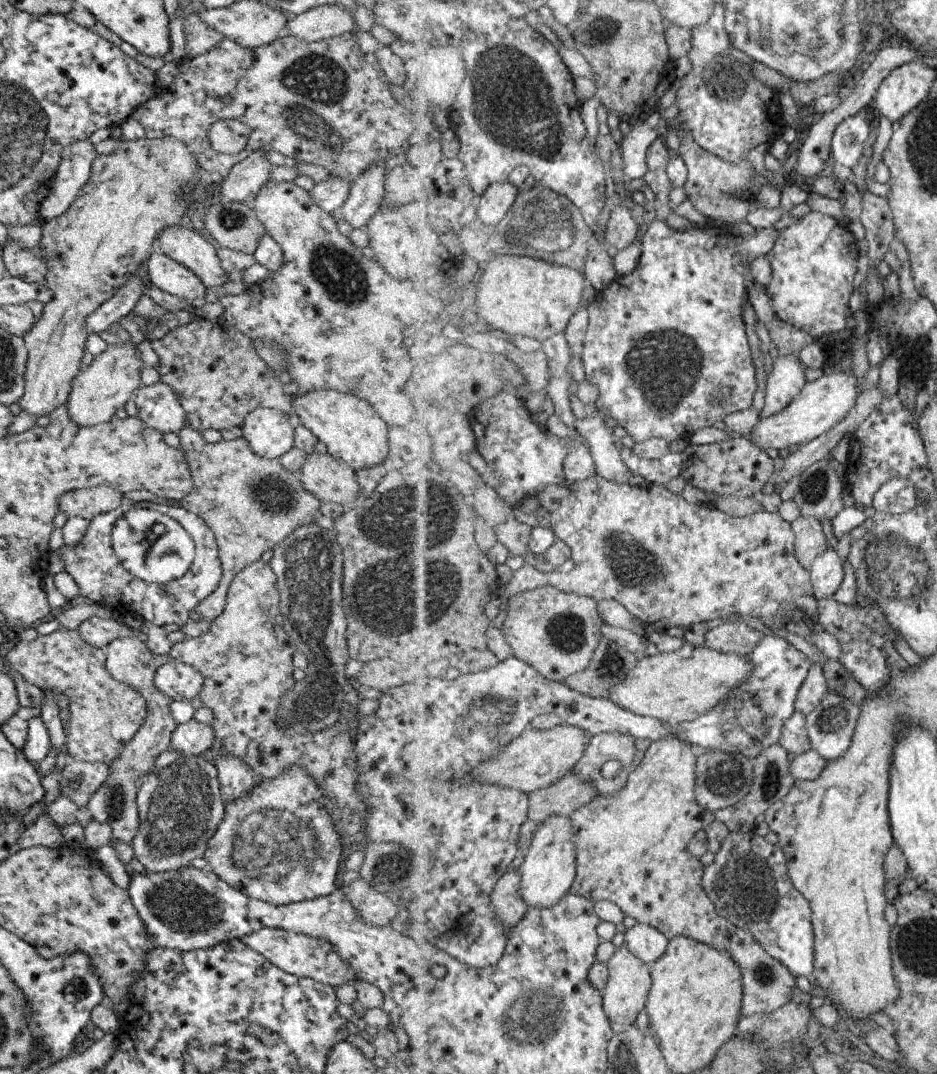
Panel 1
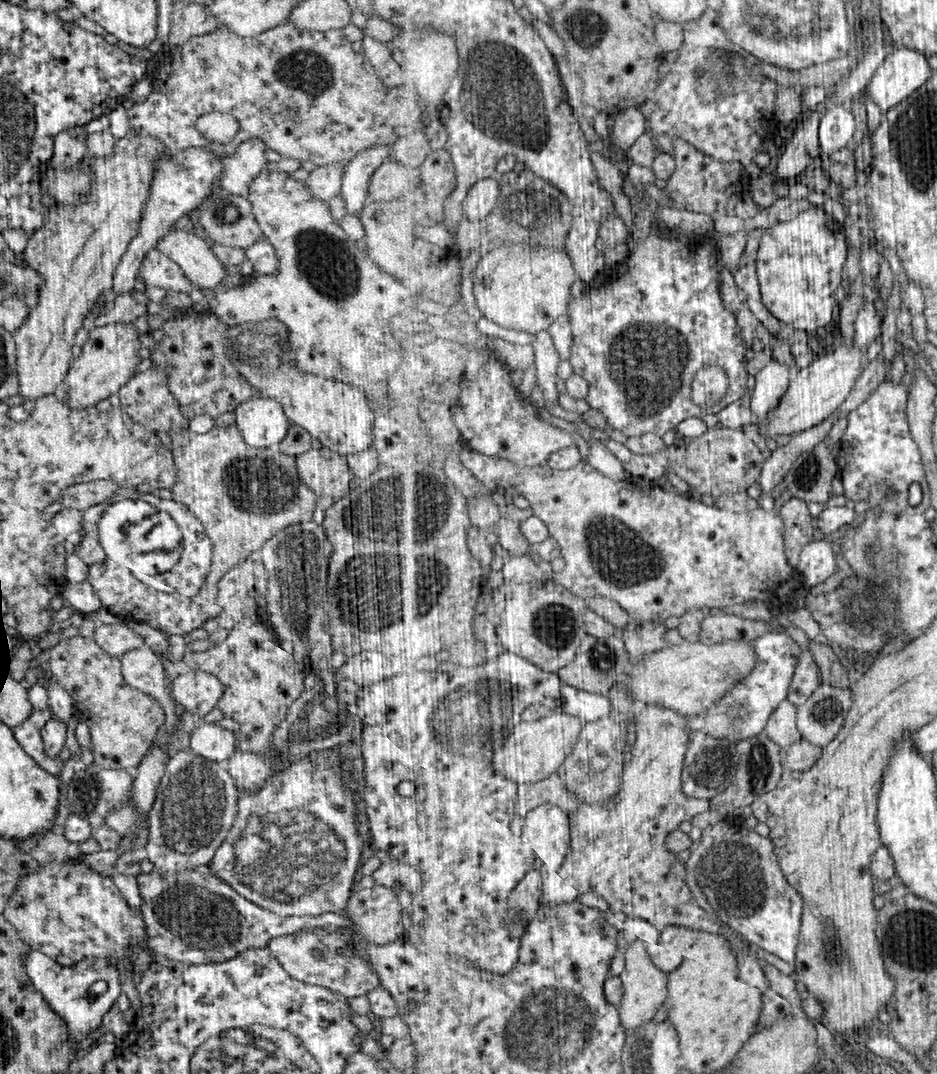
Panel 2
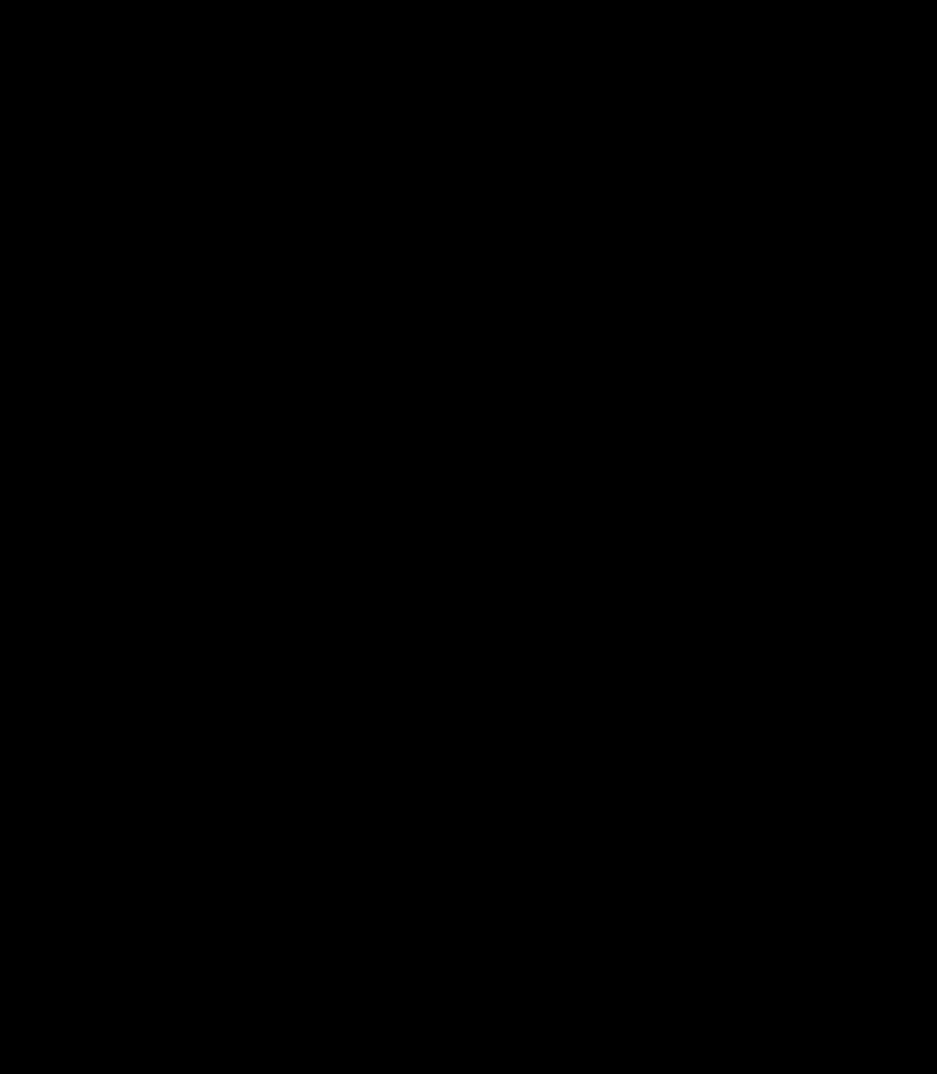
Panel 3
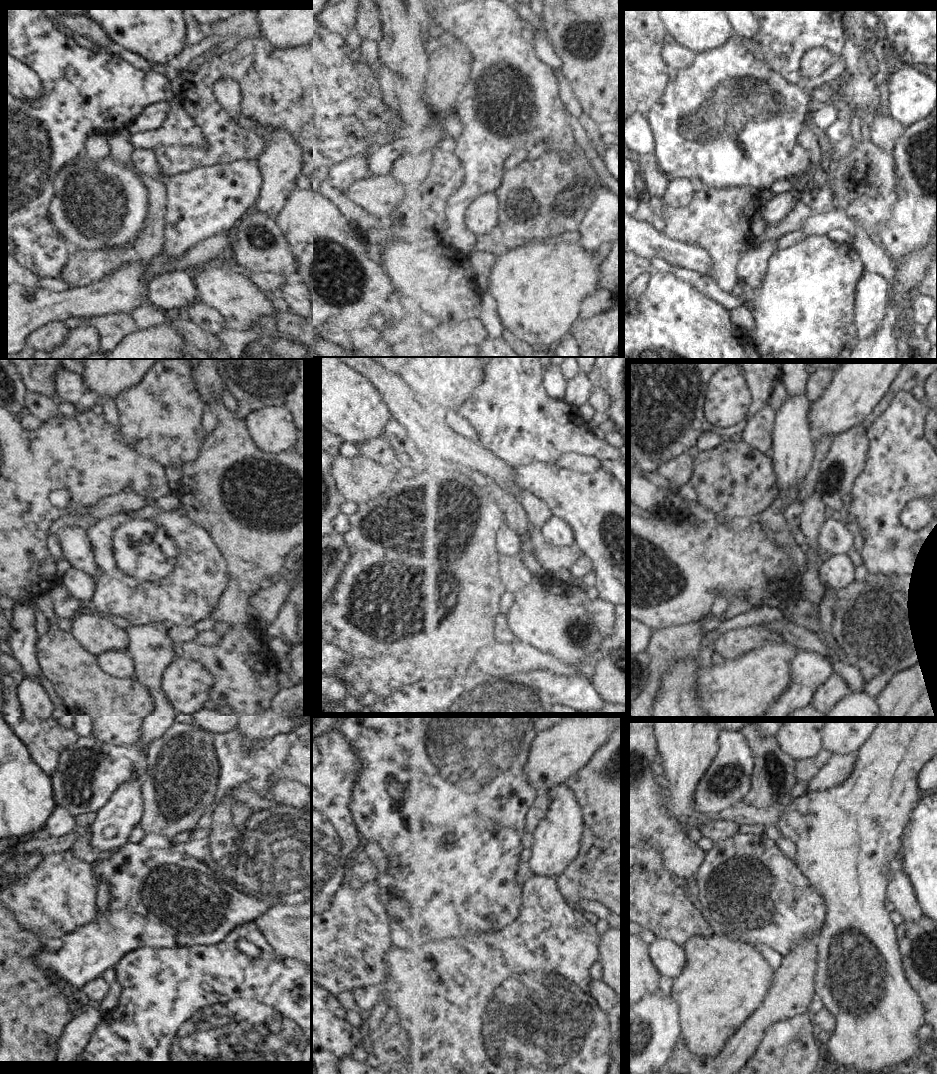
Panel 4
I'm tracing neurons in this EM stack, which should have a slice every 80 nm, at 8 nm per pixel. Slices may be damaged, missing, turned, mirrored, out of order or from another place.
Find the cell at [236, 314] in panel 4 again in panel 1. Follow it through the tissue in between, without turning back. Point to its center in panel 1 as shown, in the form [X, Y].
[189, 249]

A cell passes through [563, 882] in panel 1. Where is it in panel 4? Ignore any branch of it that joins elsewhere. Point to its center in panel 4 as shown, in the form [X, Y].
[557, 843]

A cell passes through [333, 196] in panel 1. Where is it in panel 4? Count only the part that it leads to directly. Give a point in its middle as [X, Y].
[342, 175]

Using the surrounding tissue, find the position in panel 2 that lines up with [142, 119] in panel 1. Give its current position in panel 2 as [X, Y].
[130, 111]

